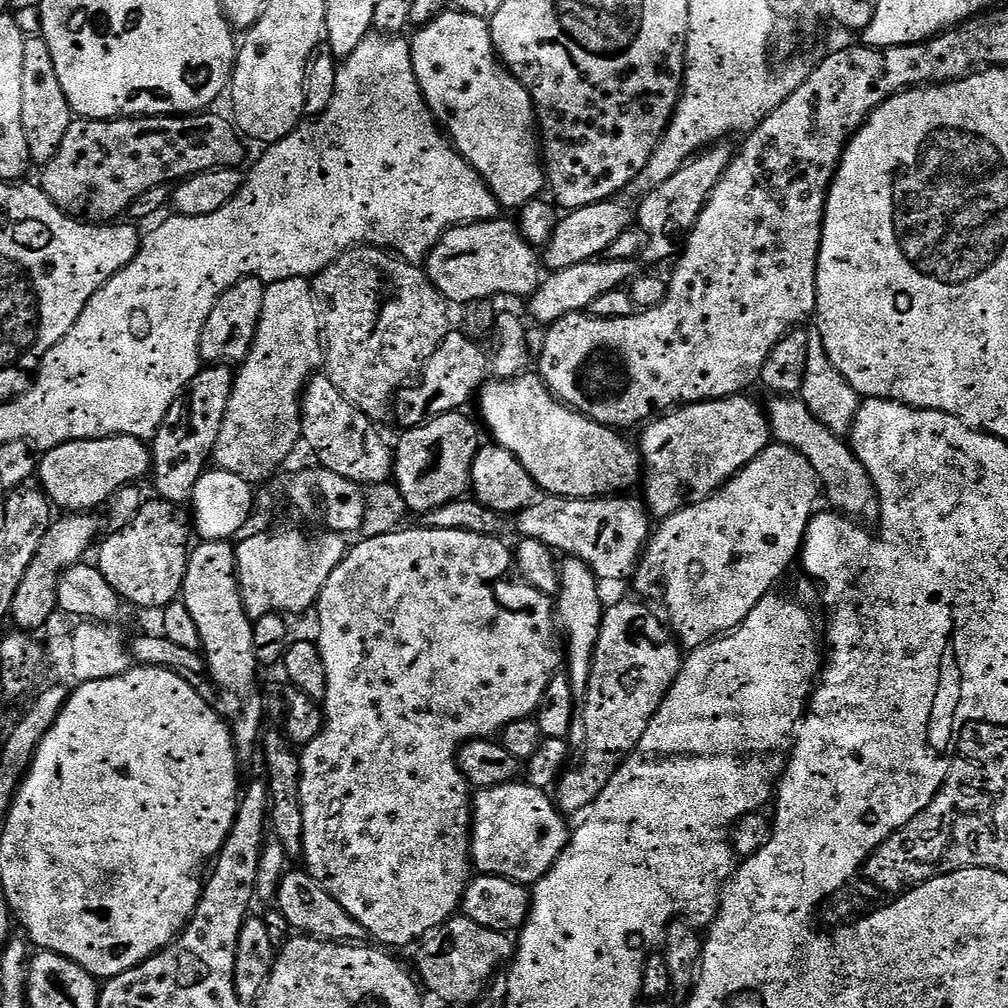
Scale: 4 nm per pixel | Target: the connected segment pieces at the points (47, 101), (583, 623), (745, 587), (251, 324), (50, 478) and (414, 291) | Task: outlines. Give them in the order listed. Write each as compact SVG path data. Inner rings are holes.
M29 36L26 42L24 59L24 77L22 78L22 127L26 129L26 143L30 145L32 163L43 166L58 154L66 130L70 130L74 113L66 94L62 94L62 85L54 71L54 58L50 58L50 46L46 46L43 36Z
M569 557L561 563L560 569L560 590L556 596L556 614L563 633L565 630L570 640L571 647L569 650L567 647L566 650L566 658L567 661L569 658L570 664L568 666L567 663L566 672L571 682L572 697L582 700L588 692L592 658L596 652L604 605L602 606L602 596L598 590L599 581L583 561Z
M777 442L769 443L768 448L762 450L762 454L758 458L754 458L754 462L747 464L737 476L733 476L713 496L697 504L689 504L681 512L676 512L672 516L663 517L661 524L664 525L660 529L657 527L651 533L651 537L643 550L642 559L635 568L634 581L636 580L637 590L641 592L639 595L641 597L664 596L664 604L668 607L669 617L667 616L667 619L670 621L670 627L677 641L685 649L701 648L704 644L709 644L710 641L732 632L744 623L745 618L750 614L750 610L754 610L754 606L758 606L758 602L762 602L762 598L769 595L775 589L772 587L783 578L784 571L792 564L792 559L795 556L797 559L801 555L804 535L808 529L809 522L812 521L814 509L817 507L817 505L815 506L816 499L819 498L820 500L821 496L822 487L819 476L815 473L814 467L807 461L806 457L788 445Z
M251 276L240 280L218 302L214 302L214 310L210 310L210 318L206 318L206 326L202 326L200 339L200 359L212 366L239 366L250 354L254 334L258 330L258 322L262 318L262 302L264 301L265 281Z
M107 436L96 440L75 440L49 449L41 457L38 478L43 491L55 507L82 514L105 505L120 488L139 483L151 473L152 456L149 445L133 436Z
M357 246L348 249L346 254L342 254L326 270L314 277L311 281L313 292L316 294L317 301L322 305L322 343L324 345L323 371L328 376L330 382L334 384L360 411L364 411L368 416L375 417L376 412L380 412L384 407L391 405L395 401L398 393L409 383L408 375L412 371L419 369L426 361L435 354L445 338L448 337L450 325L448 325L448 309L450 304L445 300L443 294L436 289L435 285L428 279L428 273L423 267L410 264L399 256L382 248L371 246Z

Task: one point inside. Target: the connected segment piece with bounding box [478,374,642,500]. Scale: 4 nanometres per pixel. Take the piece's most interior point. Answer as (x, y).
(568, 454)

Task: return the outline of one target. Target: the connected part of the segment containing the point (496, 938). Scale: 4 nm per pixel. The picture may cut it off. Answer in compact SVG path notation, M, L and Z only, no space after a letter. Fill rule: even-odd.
M457 914L440 928L429 932L419 941L420 953L416 964L420 967L419 979L440 1000L448 1004L475 1005L494 973L509 963L514 956L514 940L511 935L487 929L468 916ZM424 979L424 980L423 980ZM428 987L428 988L427 988Z

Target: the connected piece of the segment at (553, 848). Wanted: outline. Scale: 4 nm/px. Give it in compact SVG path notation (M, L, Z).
M513 782L511 784L503 784L498 787L490 787L479 789L475 796L473 797L473 808L472 808L472 863L475 871L479 875L492 875L501 876L506 880L514 880L517 884L522 884L525 886L535 885L537 880L540 880L549 870L554 866L554 862L558 857L564 853L564 847L568 845L570 839L570 824L566 821L565 813L561 812L559 807L554 803L553 797L549 795L547 791L542 789L536 789L534 786L528 784L527 782Z

